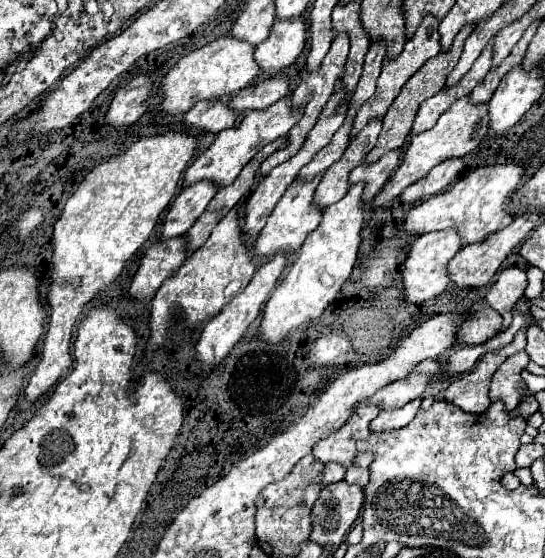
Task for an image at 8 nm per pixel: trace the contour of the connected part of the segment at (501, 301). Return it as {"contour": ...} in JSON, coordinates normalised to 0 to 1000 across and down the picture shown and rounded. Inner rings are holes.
{"contour":[[[930,478],[912,493],[912,504],[894,522],[894,543],[916,557],[923,568],[919,593],[930,593],[941,568],[941,547],[960,529],[960,518],[967,514],[963,486],[952,478]]]}

